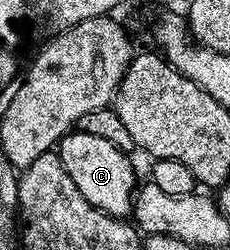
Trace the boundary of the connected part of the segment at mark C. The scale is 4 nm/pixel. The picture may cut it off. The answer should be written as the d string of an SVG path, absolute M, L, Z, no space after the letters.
M82 132L66 134L59 141L57 153L61 164L65 164L65 172L77 184L81 196L89 200L99 210L104 210L114 218L126 219L132 213L137 193L135 170L124 151L119 150L109 140L101 140L101 136L89 136Z

